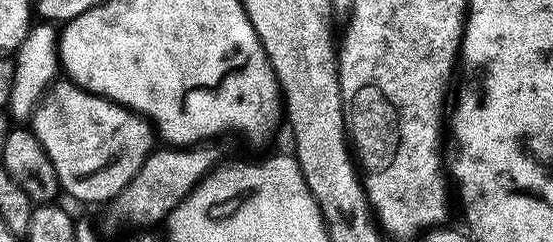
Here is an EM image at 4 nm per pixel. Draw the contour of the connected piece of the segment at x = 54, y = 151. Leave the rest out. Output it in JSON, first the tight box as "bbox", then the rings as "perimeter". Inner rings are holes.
{"bbox":[29,80,153,202],"perimeter":[[[70,80],[51,83],[35,107],[29,126],[37,140],[41,140],[49,160],[53,160],[60,187],[79,202],[99,202],[103,197],[114,199],[133,180],[153,150],[153,127],[146,118],[101,94],[90,94]],[[115,158],[119,158],[119,170]]]}

